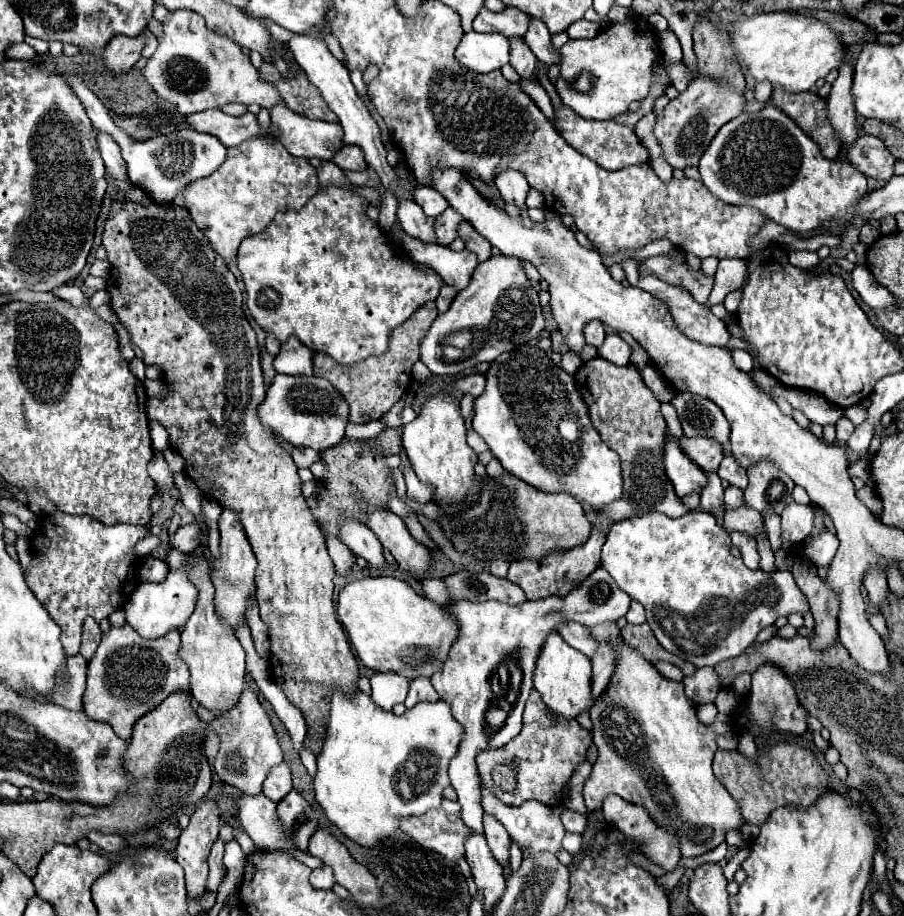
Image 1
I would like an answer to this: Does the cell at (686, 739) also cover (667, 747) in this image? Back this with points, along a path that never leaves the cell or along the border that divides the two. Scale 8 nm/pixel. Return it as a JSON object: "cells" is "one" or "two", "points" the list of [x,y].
{"cells":"one","points":[[676,741]]}

